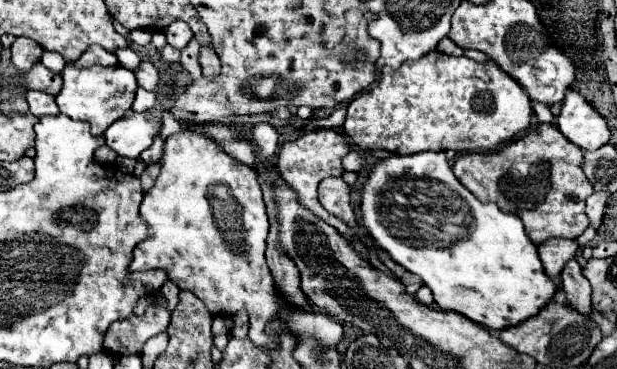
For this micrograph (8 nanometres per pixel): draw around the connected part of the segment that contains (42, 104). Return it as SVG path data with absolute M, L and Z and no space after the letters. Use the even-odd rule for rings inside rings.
M27 91L27 103L29 103L29 111L37 117L45 117L45 115L59 115L59 107L55 103L55 97L43 93L43 91Z

